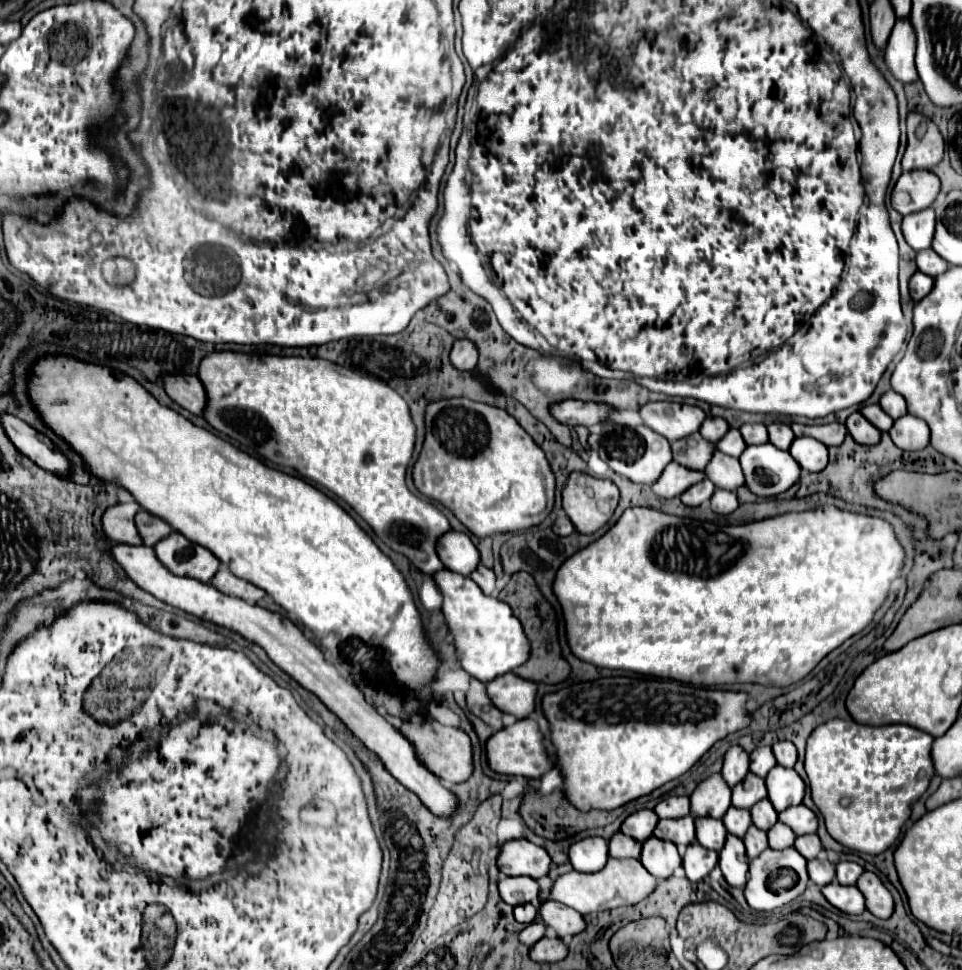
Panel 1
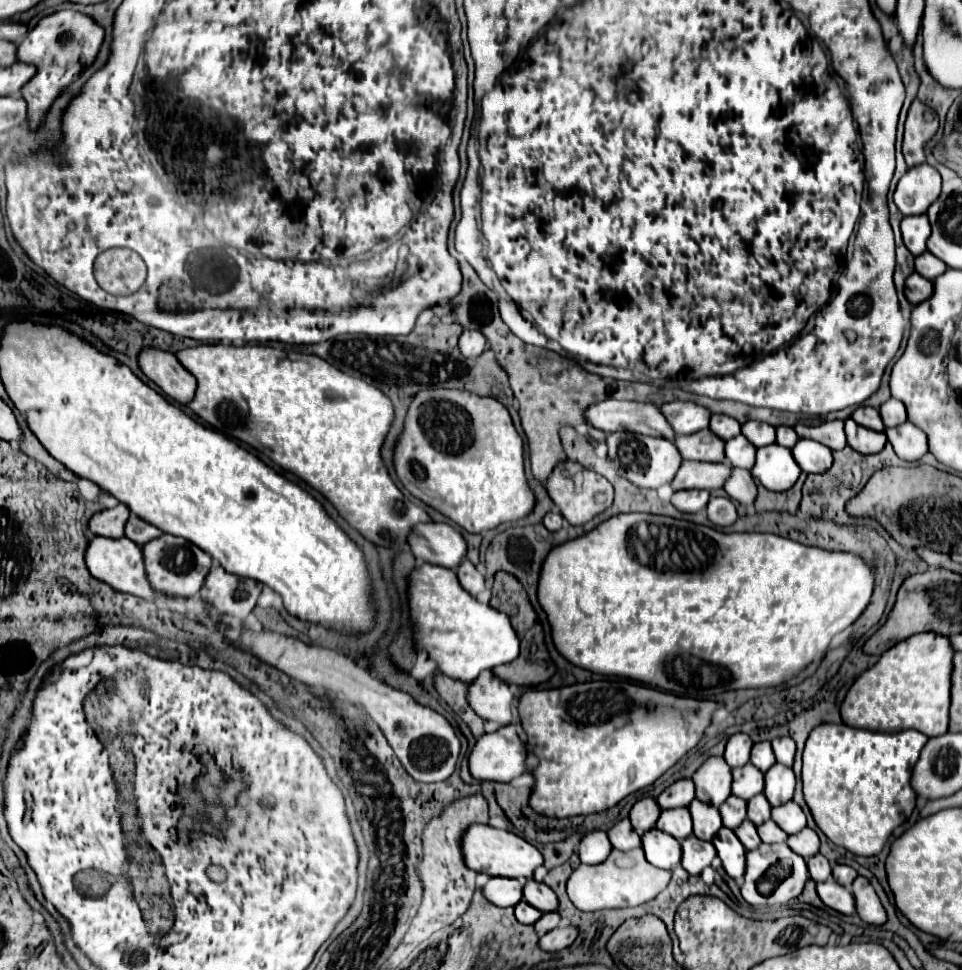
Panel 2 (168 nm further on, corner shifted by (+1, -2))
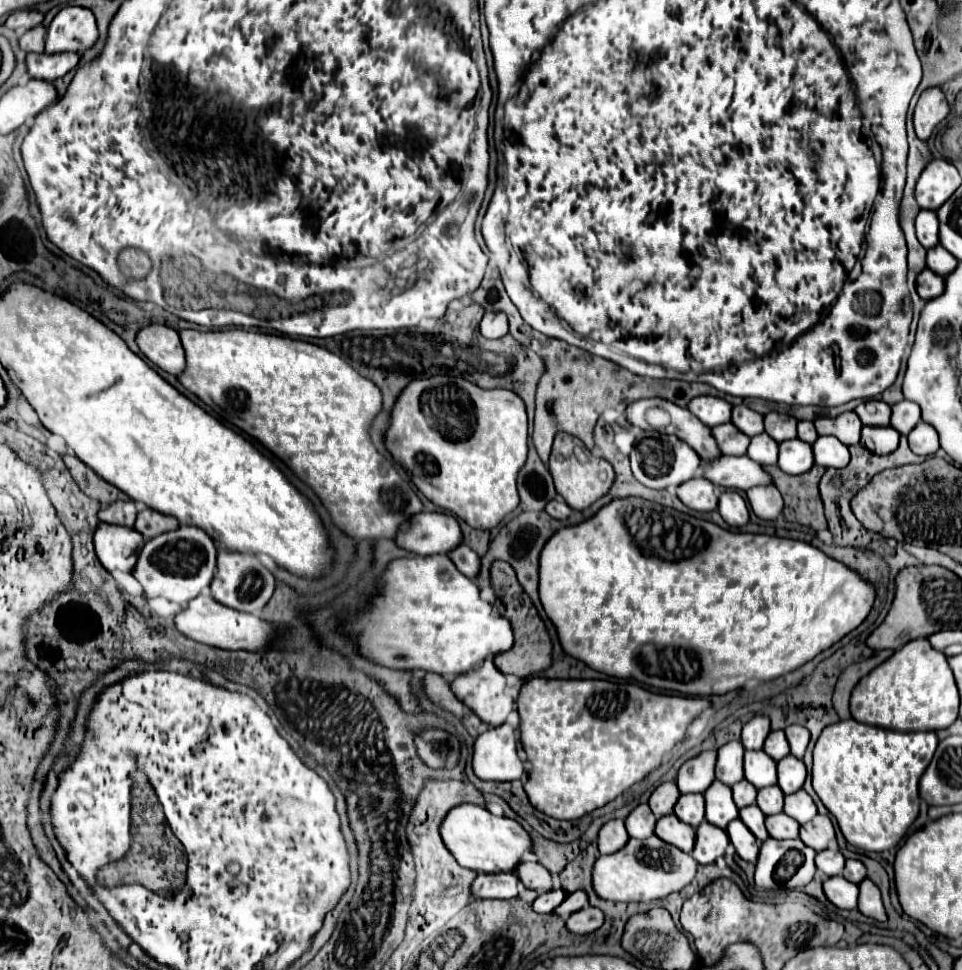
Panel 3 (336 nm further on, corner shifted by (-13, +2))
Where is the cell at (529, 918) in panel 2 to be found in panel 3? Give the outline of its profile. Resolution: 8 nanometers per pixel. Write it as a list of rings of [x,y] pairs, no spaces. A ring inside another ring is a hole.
[[[550,889],[546,893],[540,893],[538,899],[534,901],[534,911],[536,913],[552,913],[562,901],[564,901],[566,893],[562,893],[562,889]]]

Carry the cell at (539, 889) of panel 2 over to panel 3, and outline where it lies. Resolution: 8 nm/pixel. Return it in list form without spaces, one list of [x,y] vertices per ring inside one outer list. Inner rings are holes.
[[[522,861],[522,865],[518,865],[518,869],[514,873],[518,873],[518,879],[528,889],[534,889],[534,891],[552,889],[550,873],[538,861]]]

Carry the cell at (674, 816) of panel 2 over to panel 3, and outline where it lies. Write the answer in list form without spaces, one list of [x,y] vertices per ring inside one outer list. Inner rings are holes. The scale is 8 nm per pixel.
[[[694,793],[694,795],[680,795],[674,813],[680,821],[692,825],[694,829],[704,821],[704,795]]]

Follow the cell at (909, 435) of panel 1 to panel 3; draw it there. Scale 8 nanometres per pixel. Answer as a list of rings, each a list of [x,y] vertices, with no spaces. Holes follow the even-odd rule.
[[[924,421],[912,429],[912,433],[908,435],[908,441],[910,441],[910,449],[922,457],[930,457],[940,449],[936,429]]]

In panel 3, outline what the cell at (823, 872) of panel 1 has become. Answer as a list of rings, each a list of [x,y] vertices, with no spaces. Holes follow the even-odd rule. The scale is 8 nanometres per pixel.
[[[824,849],[816,853],[816,867],[828,877],[840,875],[844,869],[844,855],[838,849]]]

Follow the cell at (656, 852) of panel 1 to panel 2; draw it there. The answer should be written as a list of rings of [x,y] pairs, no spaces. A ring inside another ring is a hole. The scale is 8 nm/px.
[[[650,829],[642,837],[642,847],[646,853],[646,861],[660,869],[672,871],[680,863],[680,855],[682,855],[680,843],[676,843],[674,837],[670,837],[668,833]]]

